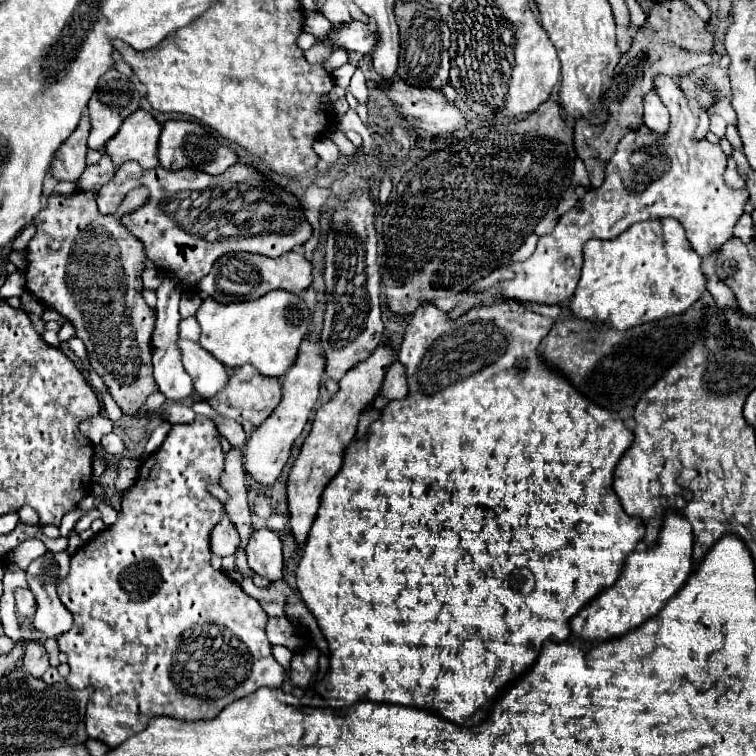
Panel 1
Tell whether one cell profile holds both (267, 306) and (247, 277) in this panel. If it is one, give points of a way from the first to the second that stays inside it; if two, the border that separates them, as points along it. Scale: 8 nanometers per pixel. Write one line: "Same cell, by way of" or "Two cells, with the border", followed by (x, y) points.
Two cells, with the border (203, 300), (214, 298), (220, 303), (228, 304), (255, 301), (273, 290), (286, 290), (291, 291), (291, 294), (298, 294)

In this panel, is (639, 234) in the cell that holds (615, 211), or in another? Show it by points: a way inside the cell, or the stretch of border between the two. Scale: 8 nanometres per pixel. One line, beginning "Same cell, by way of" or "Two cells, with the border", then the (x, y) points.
Two cells, with the border (583, 256), (583, 248), (589, 240), (615, 239), (635, 224), (647, 221), (648, 219), (666, 217), (677, 219), (682, 223), (686, 237), (693, 247)

